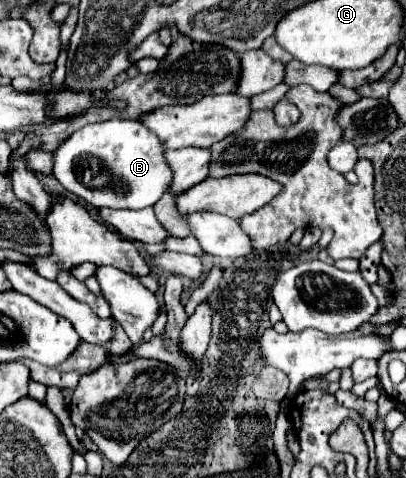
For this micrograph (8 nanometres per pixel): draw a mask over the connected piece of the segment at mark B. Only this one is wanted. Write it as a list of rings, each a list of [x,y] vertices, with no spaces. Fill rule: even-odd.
[[[108,119],[86,125],[72,133],[54,151],[54,177],[66,191],[72,191],[96,209],[144,209],[152,207],[172,183],[172,169],[164,161],[164,147],[156,133],[130,119]],[[102,169],[112,173],[110,185],[104,189],[90,189],[84,177],[96,177]]]

